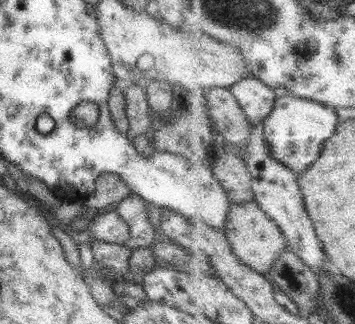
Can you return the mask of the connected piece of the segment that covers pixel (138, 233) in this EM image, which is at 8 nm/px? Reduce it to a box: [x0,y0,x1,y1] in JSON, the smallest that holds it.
[113,193,156,251]

